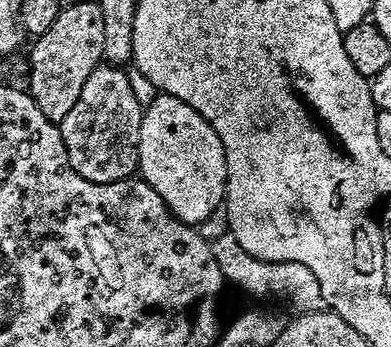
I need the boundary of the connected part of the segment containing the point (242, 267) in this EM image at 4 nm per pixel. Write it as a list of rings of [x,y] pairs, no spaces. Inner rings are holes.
[[[229,231],[211,240],[210,250],[217,266],[220,267],[223,278],[242,289],[244,292],[262,299],[276,299],[290,303],[299,312],[321,312],[325,308],[323,292],[320,291],[316,277],[300,263],[291,261],[258,260],[244,251],[244,247],[236,242]]]

